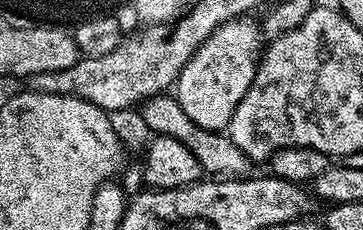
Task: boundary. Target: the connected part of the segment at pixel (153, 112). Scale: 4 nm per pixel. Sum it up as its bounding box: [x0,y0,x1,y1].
[138,95,253,178]

